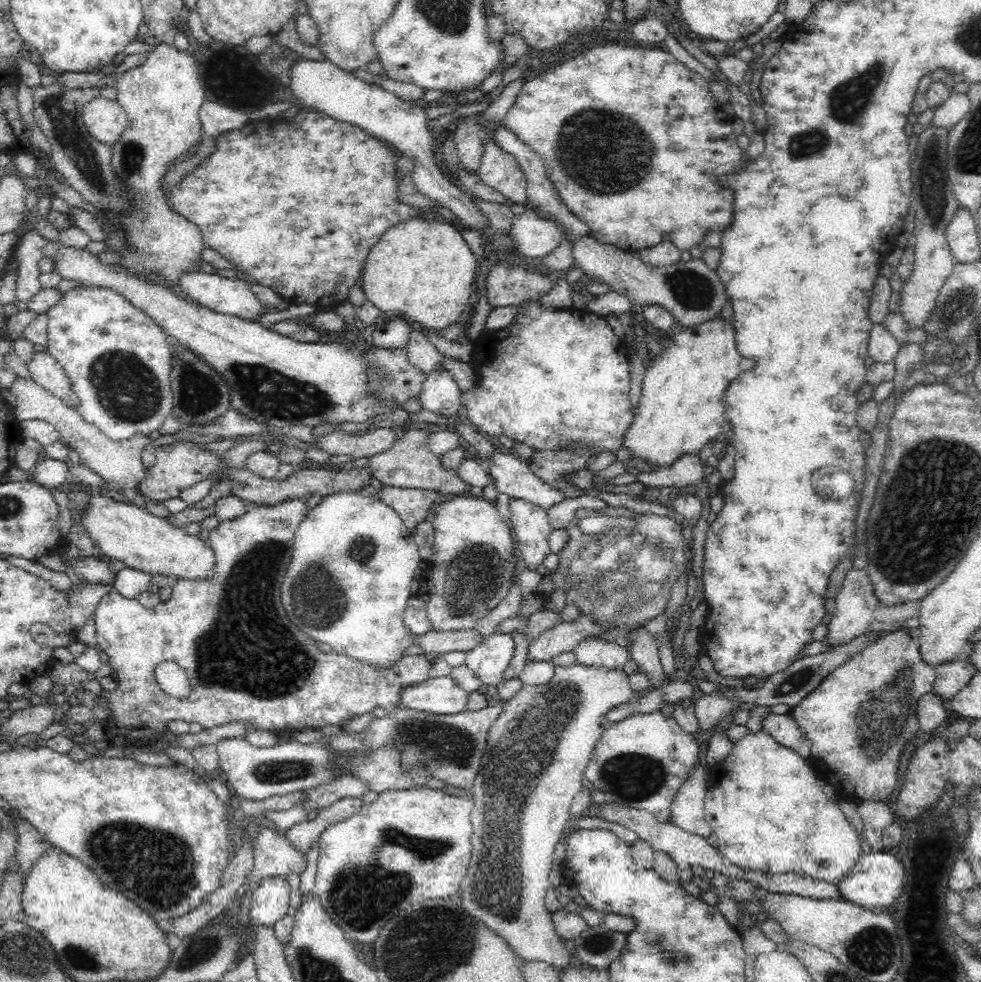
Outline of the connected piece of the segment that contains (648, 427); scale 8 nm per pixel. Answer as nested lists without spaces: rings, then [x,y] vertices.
[[[716,315],[696,323],[695,326],[682,329],[671,337],[671,343],[664,354],[660,354],[650,363],[642,382],[642,394],[638,408],[635,408],[633,421],[625,434],[624,448],[630,450],[632,458],[646,462],[650,468],[670,466],[684,454],[698,455],[704,446],[709,446],[711,440],[722,432],[725,417],[725,392],[730,383],[742,371],[750,370],[755,365],[756,357],[742,355],[737,350],[733,325],[725,323]]]

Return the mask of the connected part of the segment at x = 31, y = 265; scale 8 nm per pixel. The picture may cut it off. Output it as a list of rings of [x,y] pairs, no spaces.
[[[28,231],[15,244],[14,258],[19,262],[16,280],[17,300],[26,302],[40,291],[38,260],[43,257],[42,247],[48,242],[37,231]]]

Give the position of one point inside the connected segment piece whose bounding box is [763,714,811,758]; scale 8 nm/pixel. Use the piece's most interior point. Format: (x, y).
(783, 728)

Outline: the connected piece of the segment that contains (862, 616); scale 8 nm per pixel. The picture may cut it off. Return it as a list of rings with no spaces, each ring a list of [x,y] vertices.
[[[852,569],[844,578],[842,588],[835,596],[836,607],[834,615],[826,619],[829,626],[829,634],[824,638],[829,644],[838,646],[847,643],[849,640],[866,633],[873,628],[874,612],[878,608],[879,600],[873,593],[873,586],[871,585],[866,569]]]

